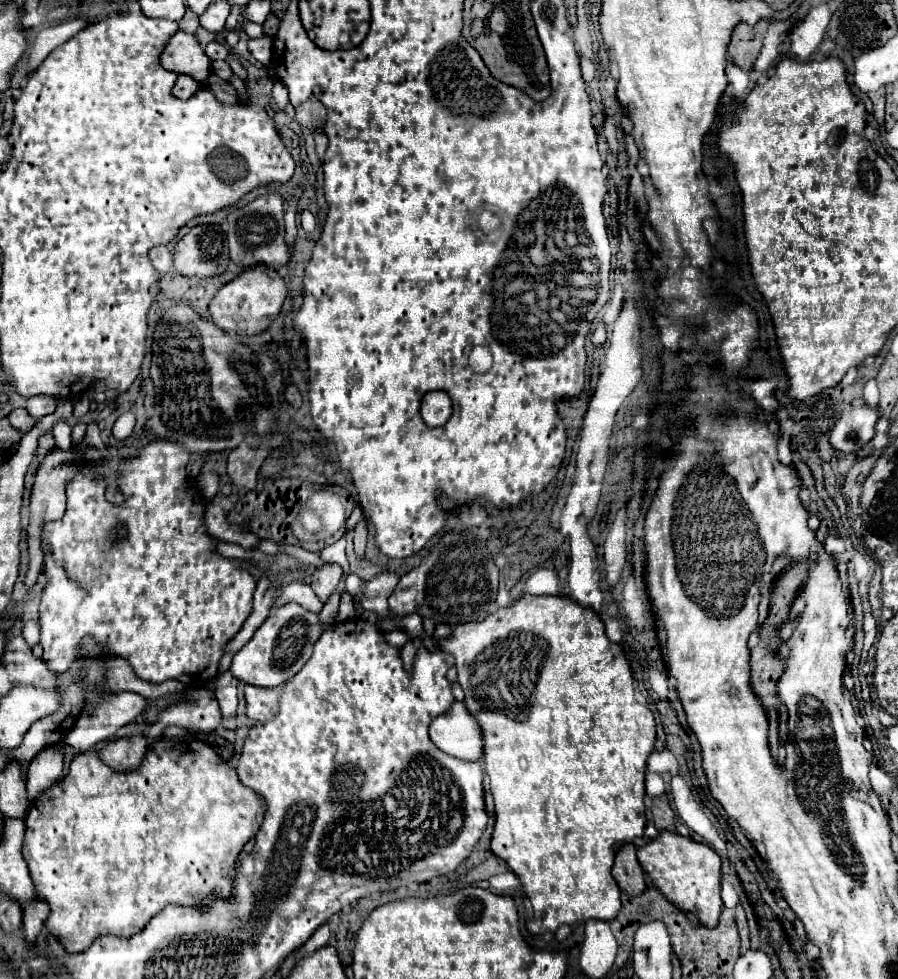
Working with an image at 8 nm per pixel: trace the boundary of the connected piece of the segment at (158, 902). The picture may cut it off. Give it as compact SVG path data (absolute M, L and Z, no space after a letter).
M160 739L150 745L144 763L134 771L114 771L106 767L98 755L92 751L84 751L76 755L70 763L68 775L54 783L48 791L44 791L28 809L26 813L26 837L24 837L24 859L30 867L30 875L36 883L36 897L46 901L50 905L50 917L46 919L46 927L50 933L58 935L62 939L62 945L68 953L80 953L92 945L96 937L102 935L116 935L116 937L132 937L144 929L144 925L168 903L176 905L206 905L212 897L228 897L232 891L232 873L234 863L242 851L242 847L248 843L250 837L258 833L258 827L262 823L264 805L256 793L252 793L250 787L246 787L236 771L228 767L214 749L200 741L200 739L188 739L188 741L168 741Z

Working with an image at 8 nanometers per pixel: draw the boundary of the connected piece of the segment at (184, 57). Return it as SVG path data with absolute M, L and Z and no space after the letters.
M176 31L168 39L160 55L160 65L178 75L192 75L200 83L204 83L204 79L210 75L210 59L206 57L198 41L184 31Z

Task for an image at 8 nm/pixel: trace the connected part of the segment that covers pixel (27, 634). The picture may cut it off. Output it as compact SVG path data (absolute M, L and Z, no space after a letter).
M26 621L24 623L24 629L22 629L22 637L26 639L26 643L34 645L38 643L38 637L40 637L40 627L36 621Z

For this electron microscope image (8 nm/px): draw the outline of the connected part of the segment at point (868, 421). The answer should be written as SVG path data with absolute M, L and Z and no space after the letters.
M852 407L842 411L840 421L834 425L830 443L840 451L858 451L874 437L878 411L872 407Z

